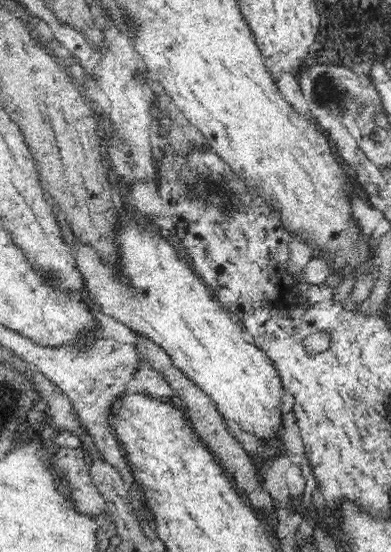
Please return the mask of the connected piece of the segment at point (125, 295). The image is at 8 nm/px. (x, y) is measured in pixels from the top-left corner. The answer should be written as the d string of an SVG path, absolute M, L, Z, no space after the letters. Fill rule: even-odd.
M64 222L61 224L65 239L77 249L77 258L81 265L81 273L84 274L90 299L105 314L113 316L132 330L138 330L148 334L157 344L167 348L167 352L173 358L174 363L181 368L193 382L196 382L215 402L218 411L227 420L233 420L243 432L258 438L258 442L273 442L284 429L283 418L286 417L281 410L283 394L285 394L283 379L275 368L271 357L261 350L246 336L245 329L240 322L231 319L228 312L212 294L210 287L192 272L191 268L179 259L176 248L162 232L145 231L141 225L132 222L128 227L123 226L121 236L121 255L127 273L132 278L132 284L136 293L131 295L123 283L108 270L94 254L93 250L82 246L74 239L74 236Z

